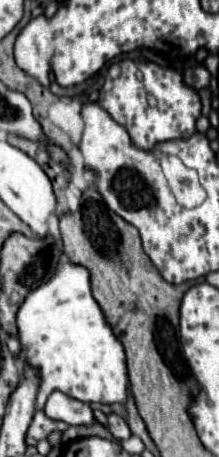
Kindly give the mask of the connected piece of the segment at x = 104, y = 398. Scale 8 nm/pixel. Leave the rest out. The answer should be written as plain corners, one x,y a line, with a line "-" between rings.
63,260
55,270
53,278
33,290
17,312
17,328
19,328
19,342
23,346
25,362
39,368
41,386
37,394
37,408
43,408
47,396
53,390
61,390
63,394
77,398
81,402
125,402
127,400
127,368
125,368
125,352
121,342
113,336
113,330
105,322
105,316
91,296
91,276
89,270
81,264
73,264
71,260

